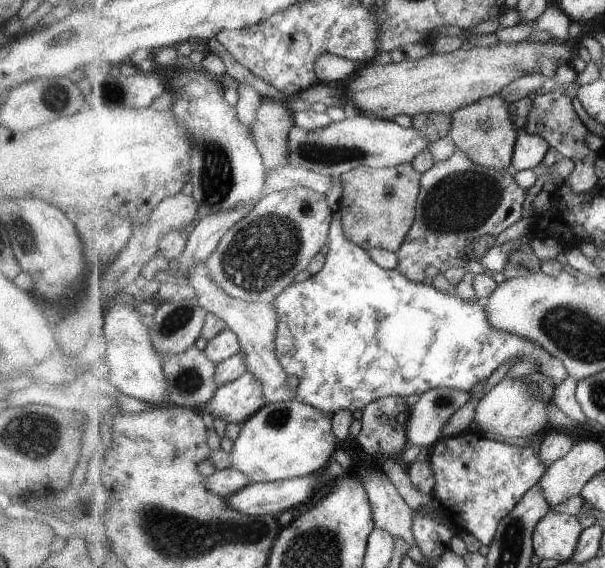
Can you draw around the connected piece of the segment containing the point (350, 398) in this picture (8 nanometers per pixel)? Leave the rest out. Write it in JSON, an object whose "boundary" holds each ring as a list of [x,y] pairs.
{"boundary":[[[337,211],[333,215],[333,224],[330,228],[330,241],[328,242],[329,250],[326,252],[325,263],[323,268],[315,275],[309,277],[306,281],[293,283],[287,287],[273,302],[275,310],[278,314],[278,329],[275,337],[276,353],[287,374],[296,376],[299,384],[296,387],[296,398],[299,402],[311,405],[321,409],[325,413],[336,415],[342,410],[351,411],[359,416],[364,408],[369,406],[373,401],[383,397],[397,395],[400,397],[411,396],[411,394],[419,394],[420,396],[437,387],[458,388],[470,391],[477,382],[489,378],[501,364],[509,362],[511,358],[519,357],[520,361],[535,360],[540,364],[538,372],[542,372],[551,378],[553,384],[561,384],[565,378],[569,378],[568,370],[564,362],[547,352],[541,345],[531,342],[529,339],[521,338],[511,333],[500,331],[489,322],[488,311],[485,310],[484,302],[476,299],[475,302],[467,302],[461,300],[455,294],[442,293],[437,287],[432,285],[424,285],[409,280],[401,271],[395,269],[385,269],[379,266],[368,253],[365,247],[354,243],[347,235],[344,229],[342,214]]]}

